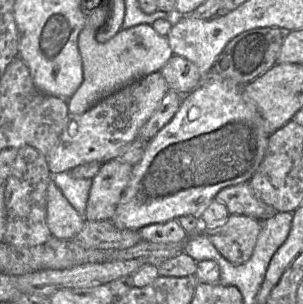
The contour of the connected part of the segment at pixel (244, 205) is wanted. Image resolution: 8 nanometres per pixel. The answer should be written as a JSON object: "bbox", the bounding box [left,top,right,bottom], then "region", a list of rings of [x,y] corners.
{"bbox":[214,183,277,221],"region":[[[248,183],[220,190],[214,201],[224,205],[229,215],[247,216],[259,221],[266,220],[277,213],[273,207],[255,197]]]}

